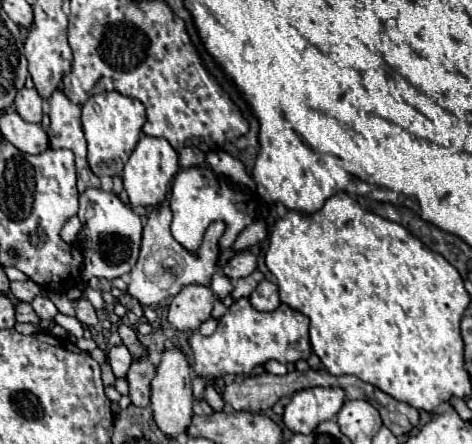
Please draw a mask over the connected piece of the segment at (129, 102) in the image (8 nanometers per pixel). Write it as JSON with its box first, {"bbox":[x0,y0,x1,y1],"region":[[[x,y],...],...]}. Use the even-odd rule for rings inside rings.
{"bbox":[81,91,145,177],"region":[[[105,91],[87,99],[87,103],[83,105],[81,123],[87,139],[87,161],[91,171],[97,177],[115,177],[123,173],[123,165],[141,137],[141,127],[145,123],[145,107],[133,97],[125,97],[117,91]]]}

